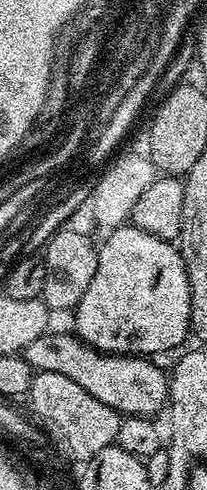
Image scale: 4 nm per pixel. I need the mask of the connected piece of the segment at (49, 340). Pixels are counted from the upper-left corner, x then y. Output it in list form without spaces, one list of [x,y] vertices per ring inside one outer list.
[[[49,330],[43,336],[34,338],[32,342],[25,345],[22,351],[23,358],[36,372],[53,372],[54,374],[66,374],[70,382],[78,382],[84,390],[94,394],[100,402],[106,402],[116,412],[129,416],[155,417],[155,412],[165,411],[169,403],[168,394],[169,377],[156,364],[151,364],[151,359],[141,358],[136,354],[109,354],[100,352],[92,348],[91,345],[85,344],[79,336],[68,332],[55,332]]]

